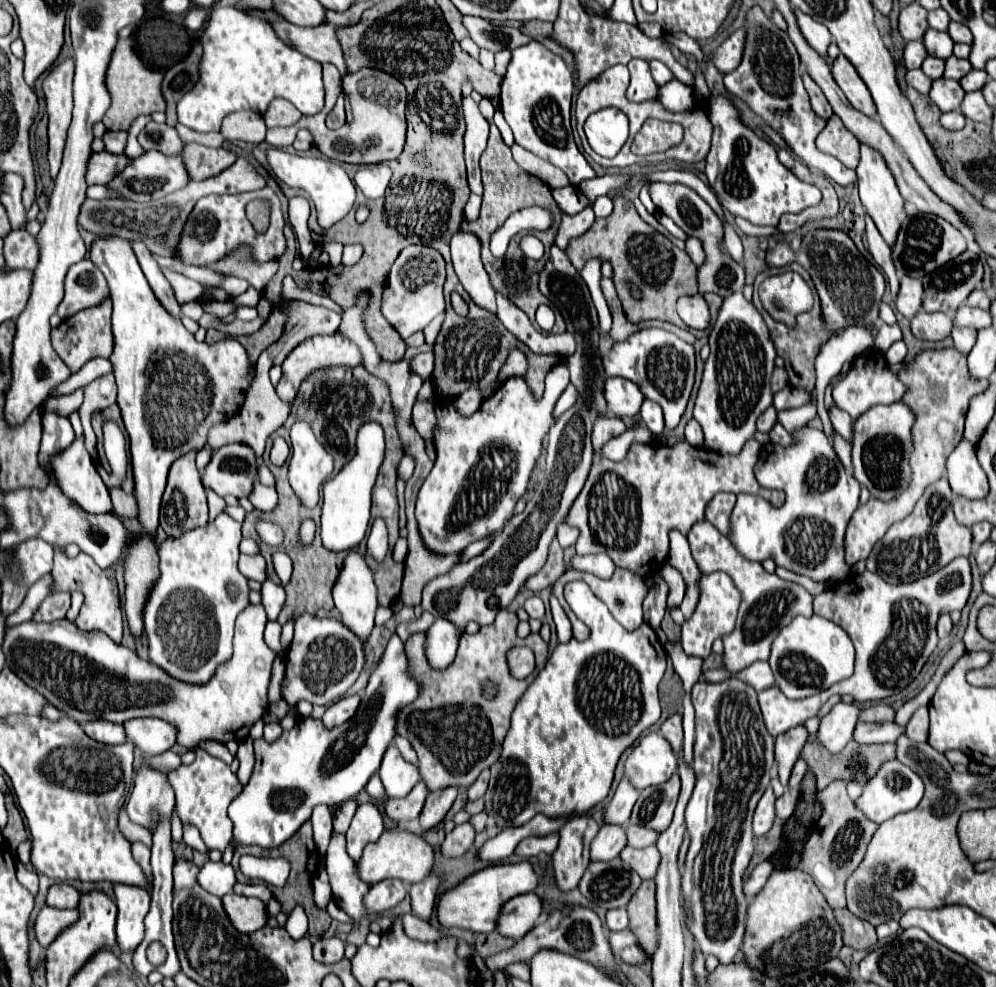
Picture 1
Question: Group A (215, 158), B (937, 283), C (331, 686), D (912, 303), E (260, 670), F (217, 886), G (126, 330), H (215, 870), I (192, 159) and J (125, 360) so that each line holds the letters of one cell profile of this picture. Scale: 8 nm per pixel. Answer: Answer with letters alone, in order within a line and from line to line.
A I
B
C
D
E
F H
G J

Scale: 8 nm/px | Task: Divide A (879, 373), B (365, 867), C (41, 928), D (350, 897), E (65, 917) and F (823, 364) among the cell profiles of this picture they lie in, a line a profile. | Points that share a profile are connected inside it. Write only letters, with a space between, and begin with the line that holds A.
A
B
C E
D
F

